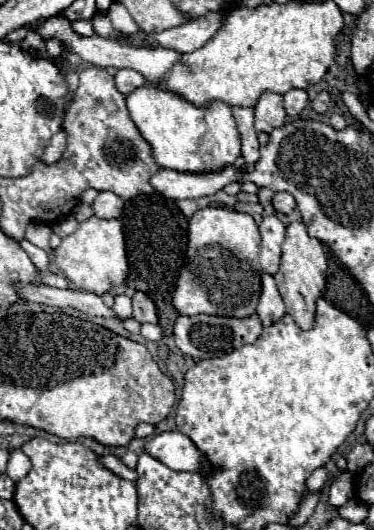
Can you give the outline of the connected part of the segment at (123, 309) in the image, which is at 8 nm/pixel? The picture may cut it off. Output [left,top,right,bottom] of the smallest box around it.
[113,295,131,317]

